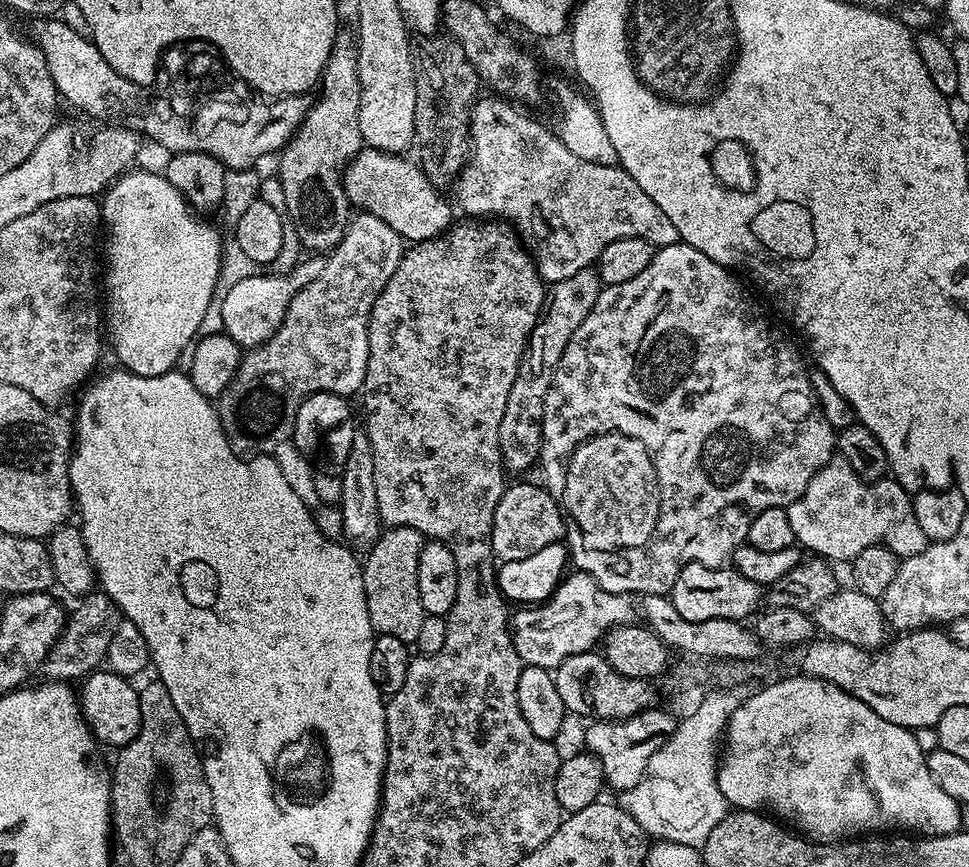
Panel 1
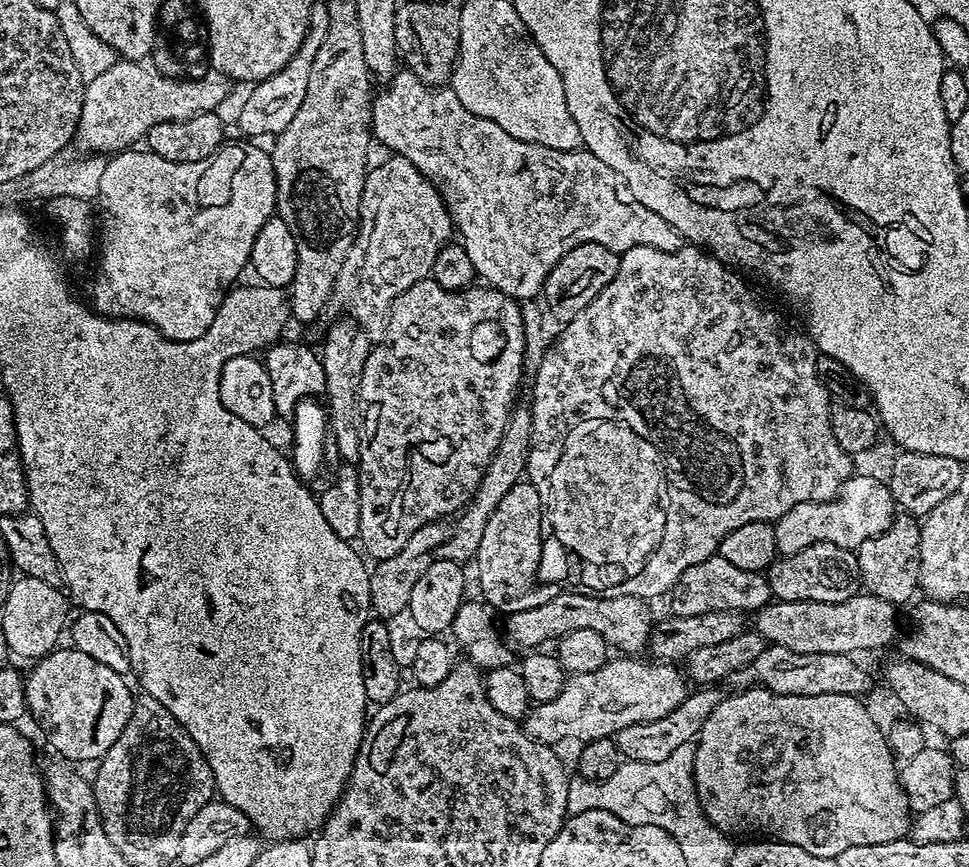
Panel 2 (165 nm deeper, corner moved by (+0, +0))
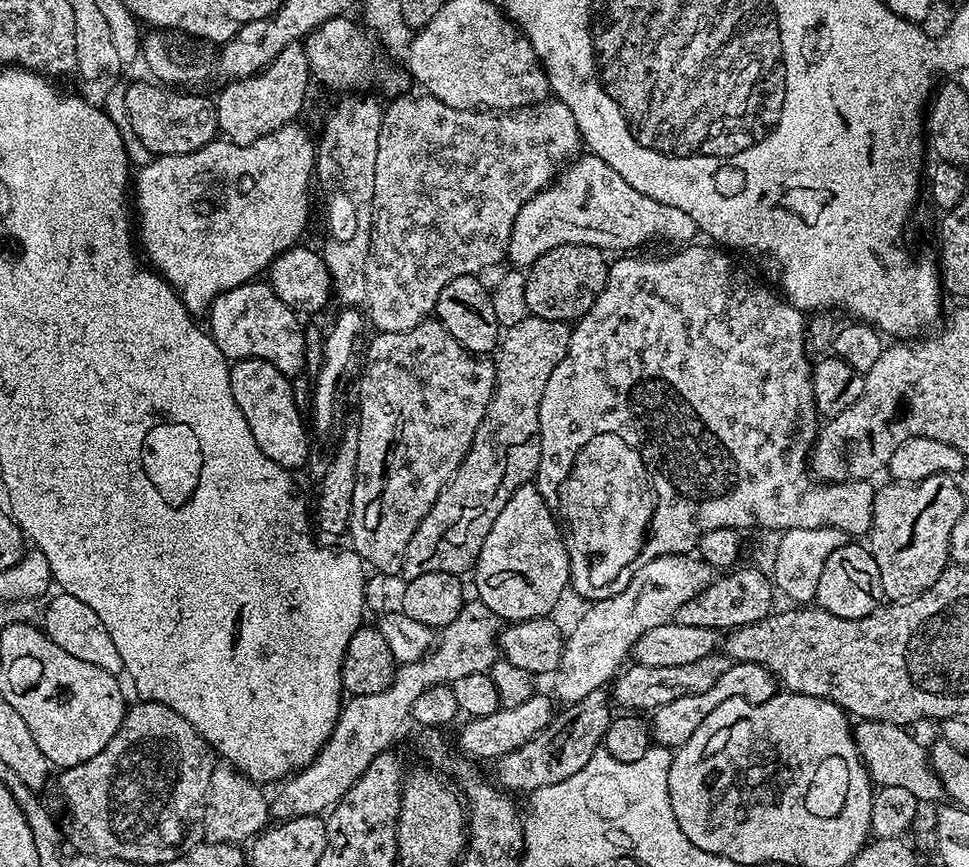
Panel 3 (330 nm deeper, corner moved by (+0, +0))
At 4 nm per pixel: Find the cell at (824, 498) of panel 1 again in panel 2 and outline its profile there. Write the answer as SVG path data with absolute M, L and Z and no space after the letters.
M853 474L832 500L823 504L799 504L775 521L776 551L780 556L798 554L814 542L834 542L834 546L857 549L862 542L885 532L896 519L898 509L892 491L883 479Z

